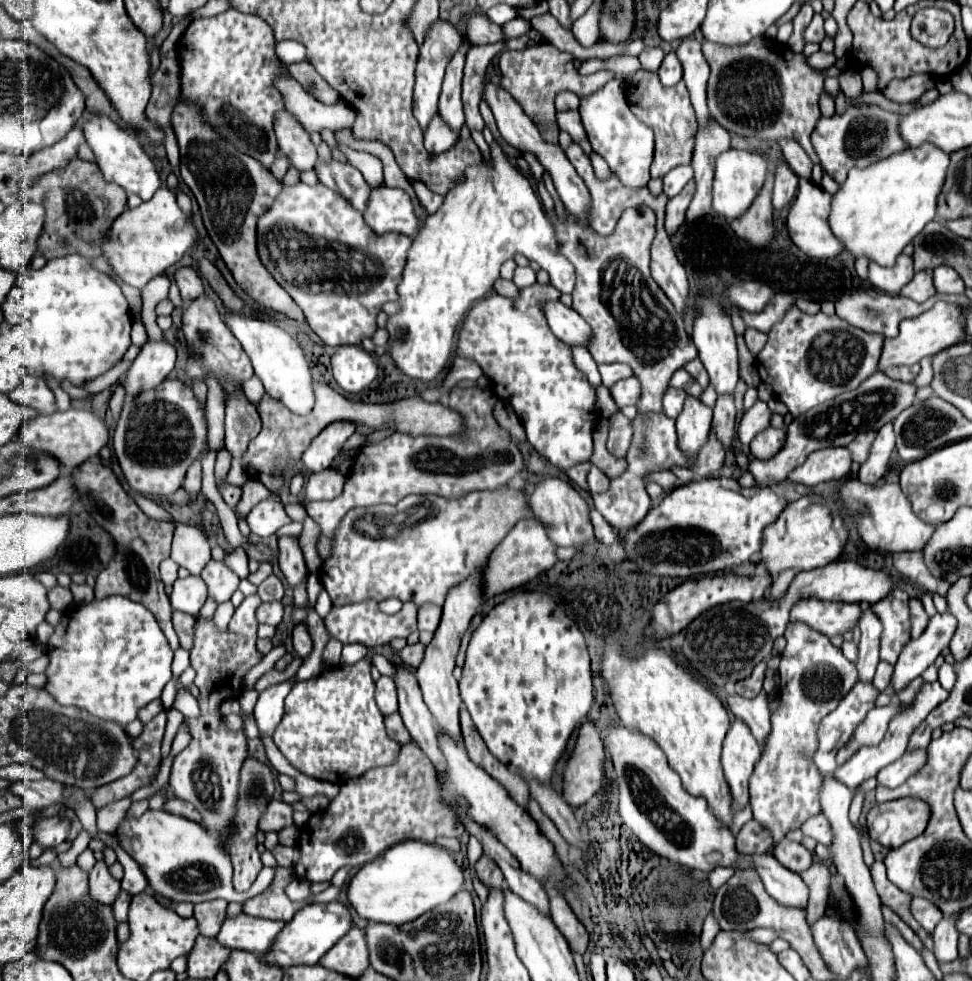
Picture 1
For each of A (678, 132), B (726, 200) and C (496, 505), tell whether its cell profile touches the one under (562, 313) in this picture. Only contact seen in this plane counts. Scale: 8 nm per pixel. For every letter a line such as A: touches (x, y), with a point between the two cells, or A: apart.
A: apart
B: apart
C: apart

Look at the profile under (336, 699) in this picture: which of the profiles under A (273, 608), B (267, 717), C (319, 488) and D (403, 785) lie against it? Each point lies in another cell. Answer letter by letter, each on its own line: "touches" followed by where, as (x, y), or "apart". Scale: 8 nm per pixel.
A: apart
B: touches (283, 709)
C: apart
D: touches (373, 768)

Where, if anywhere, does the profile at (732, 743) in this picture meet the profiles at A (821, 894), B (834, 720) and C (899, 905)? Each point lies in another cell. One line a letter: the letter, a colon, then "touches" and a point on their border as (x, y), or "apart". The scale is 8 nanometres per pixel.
A: apart
B: apart
C: apart

